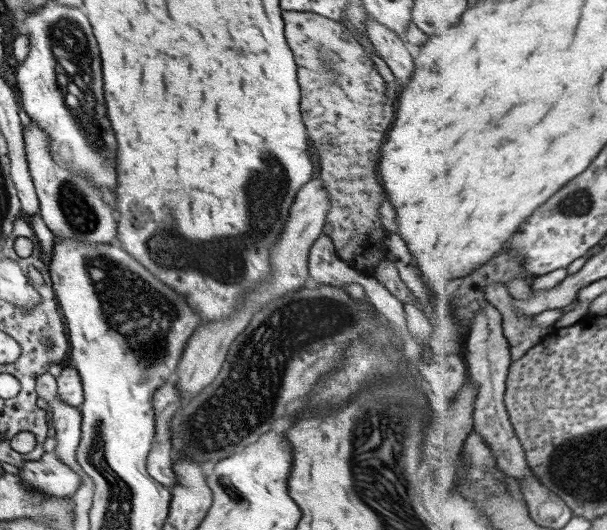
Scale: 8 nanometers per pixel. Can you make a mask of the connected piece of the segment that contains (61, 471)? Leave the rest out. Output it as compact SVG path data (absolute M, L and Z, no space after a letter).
M54 451L44 453L39 459L23 462L17 476L21 478L21 484L51 496L70 497L81 488L81 478Z

